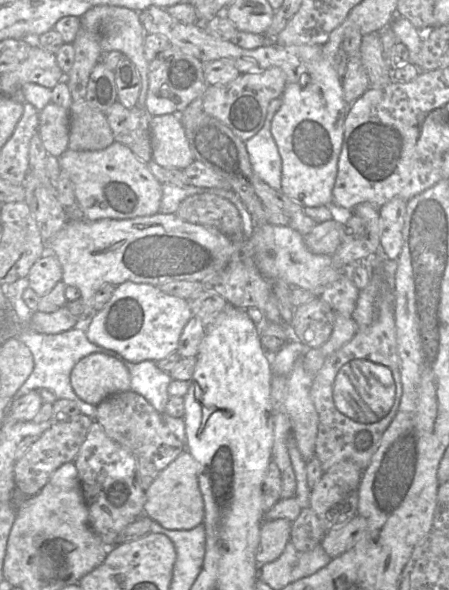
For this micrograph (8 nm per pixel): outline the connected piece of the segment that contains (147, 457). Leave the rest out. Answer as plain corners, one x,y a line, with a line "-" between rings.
132,390
116,393
96,407
94,421
102,426
110,439
126,447
134,456
136,479
144,491
162,470
186,450
185,444
164,423
162,415
139,393

